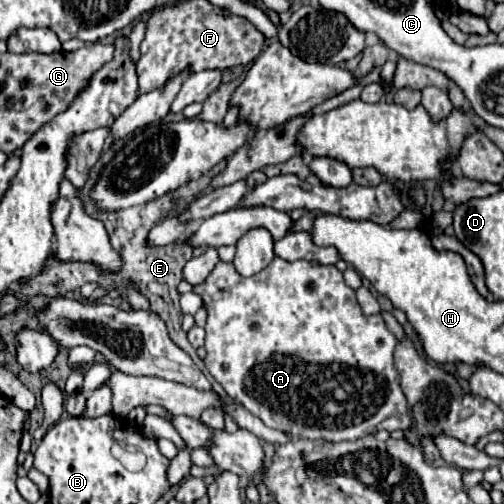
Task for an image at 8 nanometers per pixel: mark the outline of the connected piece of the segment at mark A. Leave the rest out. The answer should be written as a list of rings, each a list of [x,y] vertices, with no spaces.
[[[273,257],[273,261],[263,271],[259,271],[257,275],[241,277],[237,273],[237,269],[233,267],[233,263],[219,261],[203,283],[193,285],[193,293],[201,295],[203,307],[207,311],[207,323],[205,323],[207,357],[205,357],[205,365],[207,365],[209,373],[227,391],[227,395],[231,399],[235,399],[235,403],[243,405],[247,411],[251,411],[255,417],[259,417],[267,427],[283,431],[289,437],[323,439],[323,441],[333,441],[333,443],[353,441],[353,439],[359,439],[363,435],[375,433],[379,429],[377,425],[387,417],[389,417],[389,427],[385,427],[385,429],[409,429],[411,427],[411,417],[409,417],[409,411],[407,411],[407,399],[405,399],[405,395],[399,387],[399,375],[393,367],[393,351],[395,351],[397,339],[385,327],[385,321],[383,321],[381,315],[369,315],[369,317],[363,315],[363,311],[361,311],[361,307],[355,299],[355,291],[345,285],[343,273],[335,265],[321,265],[317,261],[293,261],[291,263],[291,261],[285,261],[281,257]]]

